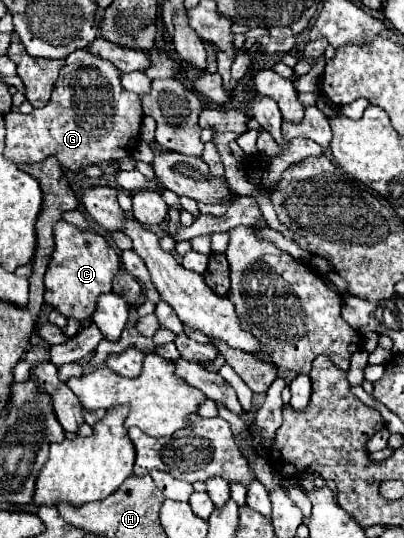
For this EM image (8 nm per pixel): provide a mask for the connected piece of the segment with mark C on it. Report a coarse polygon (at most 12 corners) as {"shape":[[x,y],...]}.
{"shape":[[55,225],[45,303],[73,319],[111,291],[105,237]]}

